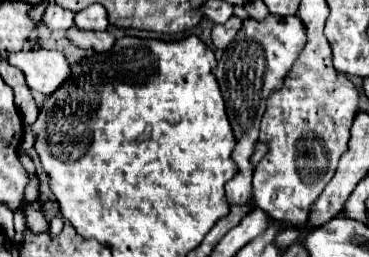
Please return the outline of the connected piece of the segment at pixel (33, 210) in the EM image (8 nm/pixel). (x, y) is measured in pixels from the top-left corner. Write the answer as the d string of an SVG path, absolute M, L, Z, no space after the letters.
M34 203L32 207L28 207L28 209L26 209L26 215L28 215L26 225L28 225L28 227L34 231L34 233L42 233L42 231L46 231L48 221L46 221L46 219L44 219L44 215L40 213L38 203Z

